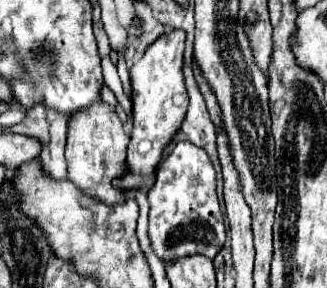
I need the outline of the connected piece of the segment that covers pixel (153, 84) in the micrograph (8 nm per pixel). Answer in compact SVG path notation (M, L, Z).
M182 30L164 32L146 52L144 56L130 68L130 84L132 84L132 132L130 144L126 150L126 178L122 178L122 186L128 192L148 192L154 186L156 170L160 166L164 148L178 134L180 124L184 120L188 108L188 94L184 88L182 76L182 52L184 52Z

